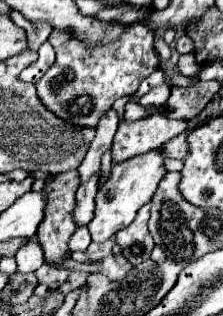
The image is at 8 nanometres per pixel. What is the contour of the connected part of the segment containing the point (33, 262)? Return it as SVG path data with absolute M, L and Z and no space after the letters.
M28 241L28 245L20 247L20 253L16 253L16 263L20 273L32 273L44 263L42 247L36 241Z

